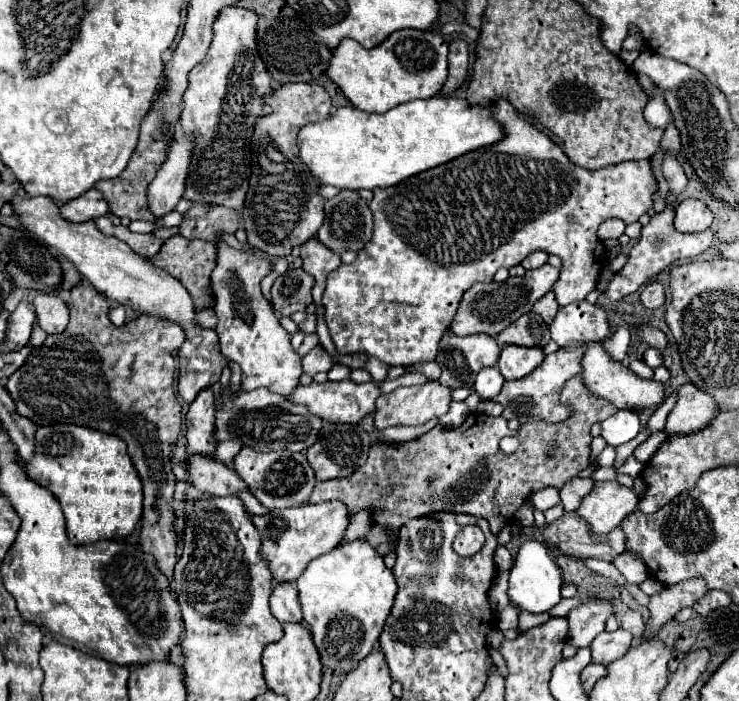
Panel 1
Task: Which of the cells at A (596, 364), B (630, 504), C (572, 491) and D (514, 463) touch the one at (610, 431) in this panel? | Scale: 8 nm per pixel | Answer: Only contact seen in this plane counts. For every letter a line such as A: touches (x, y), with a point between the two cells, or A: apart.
A: touches (629, 409)
B: apart
C: apart
D: touches (610, 416)

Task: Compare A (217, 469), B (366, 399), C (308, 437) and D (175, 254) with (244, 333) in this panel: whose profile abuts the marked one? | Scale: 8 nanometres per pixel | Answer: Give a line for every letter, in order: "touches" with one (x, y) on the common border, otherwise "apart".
A: apart
B: touches (294, 390)
C: touches (267, 390)
D: touches (215, 264)

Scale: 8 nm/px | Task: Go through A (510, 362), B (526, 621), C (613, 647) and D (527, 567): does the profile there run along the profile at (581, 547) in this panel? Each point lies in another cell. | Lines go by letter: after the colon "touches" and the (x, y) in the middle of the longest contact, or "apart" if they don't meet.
A: apart
B: apart
C: apart
D: touches (547, 546)

